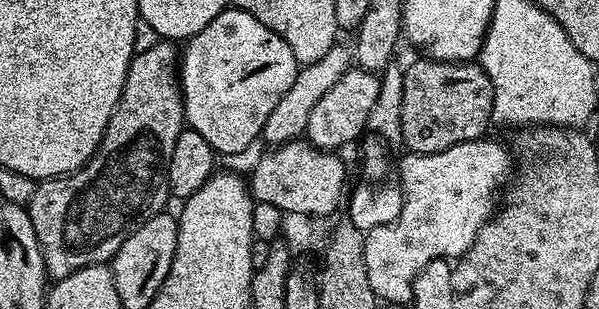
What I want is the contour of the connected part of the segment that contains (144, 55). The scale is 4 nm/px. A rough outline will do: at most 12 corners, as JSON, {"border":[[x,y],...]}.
{"border":[[180,51],[130,61],[87,163],[28,204],[52,275],[113,260],[168,200]]}

